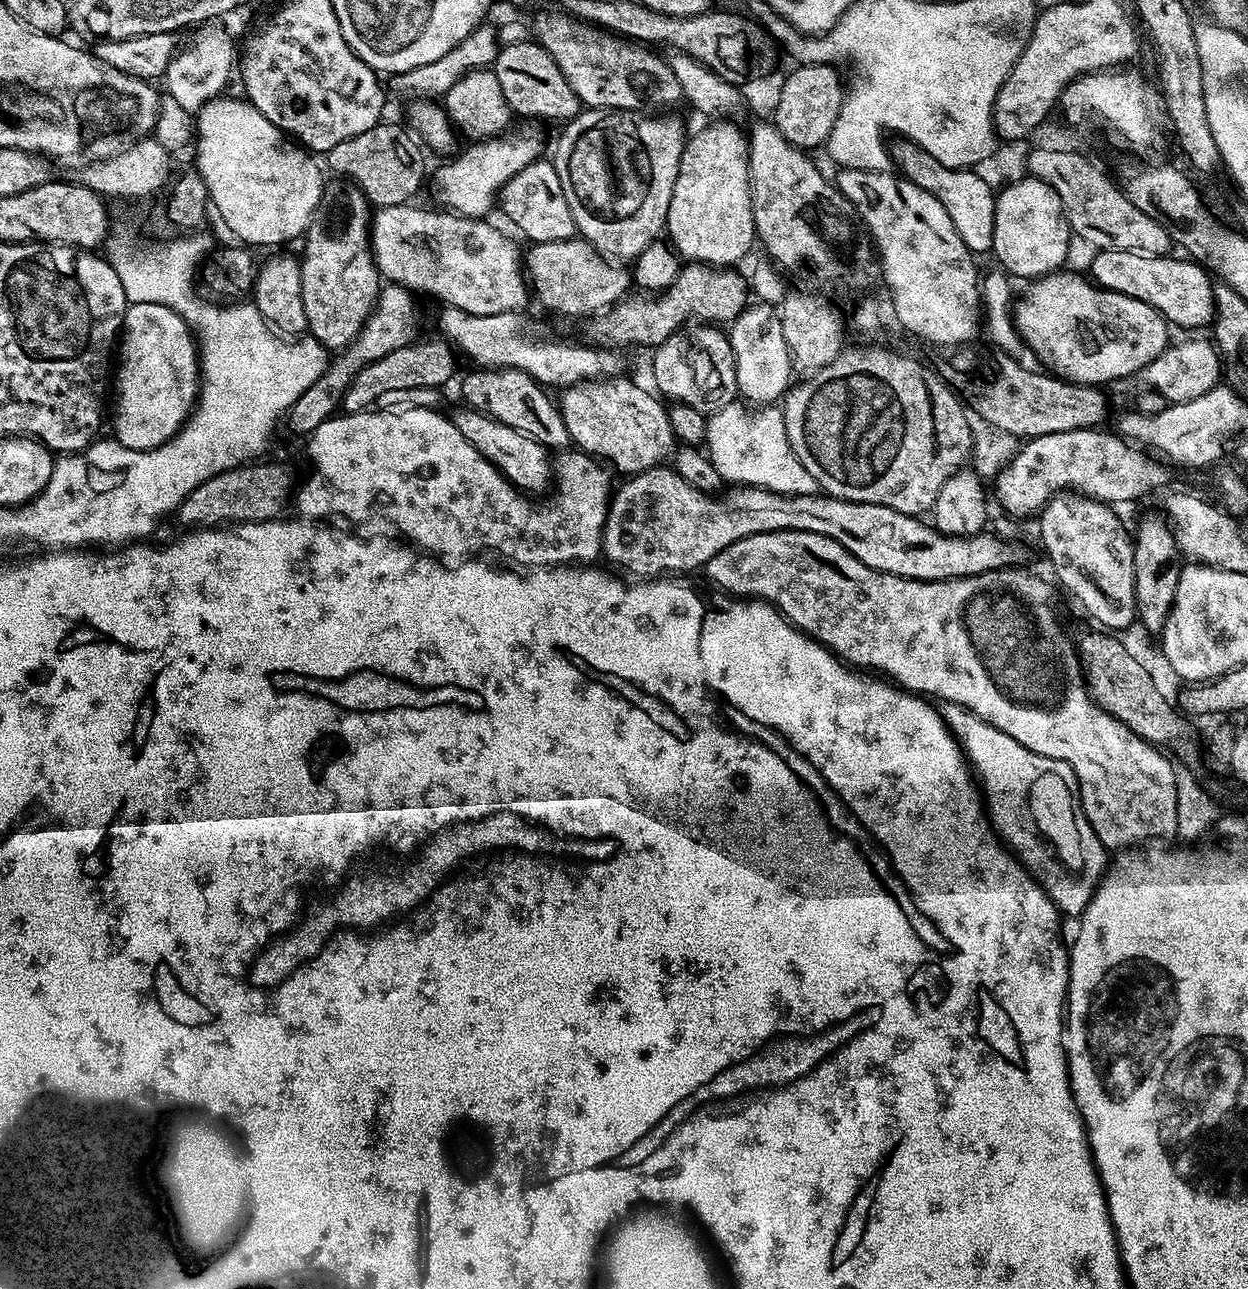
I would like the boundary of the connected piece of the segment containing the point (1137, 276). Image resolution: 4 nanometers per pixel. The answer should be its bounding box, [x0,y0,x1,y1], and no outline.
[1090,251,1218,328]

